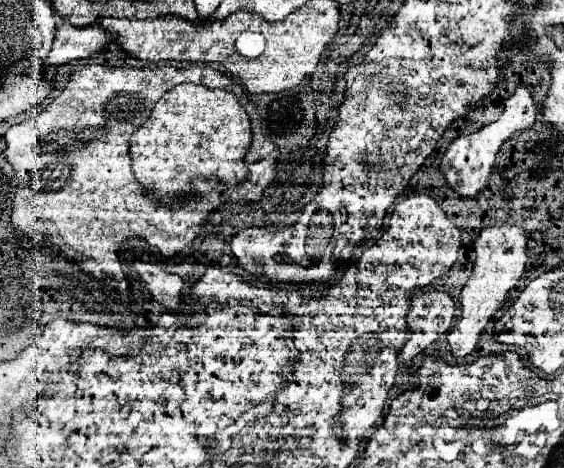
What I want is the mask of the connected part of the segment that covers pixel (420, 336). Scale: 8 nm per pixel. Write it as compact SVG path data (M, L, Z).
M414 330L412 338L410 338L404 345L402 352L400 352L401 361L410 367L413 364L413 358L423 352L430 344L436 341L436 336L430 336L428 332Z

